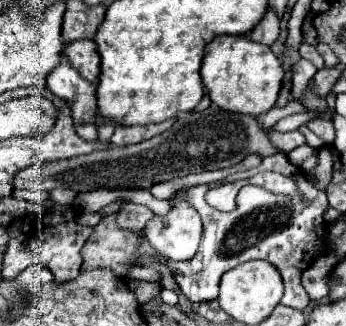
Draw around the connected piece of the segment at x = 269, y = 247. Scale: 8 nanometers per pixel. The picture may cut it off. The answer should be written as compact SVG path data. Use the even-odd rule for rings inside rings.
M276 153L272 157L266 157L262 161L260 167L256 167L254 171L248 173L238 173L228 177L226 181L236 181L240 177L250 177L254 173L260 171L276 171L282 173L290 179L296 181L300 193L304 193L308 197L308 205L302 205L300 199L296 197L278 197L272 195L260 187L254 185L246 185L242 187L242 191L238 193L238 207L230 213L220 213L214 207L210 207L204 199L206 191L210 189L208 185L200 185L200 187L190 187L190 189L182 189L176 199L188 201L200 215L202 215L202 223L204 223L204 231L202 231L202 241L200 241L200 249L198 253L190 259L190 261L180 261L180 263L168 263L168 259L162 259L160 253L154 253L156 259L164 265L170 267L170 271L174 273L174 279L180 287L180 291L192 301L192 303L204 303L204 301L214 301L218 297L218 283L222 273L226 273L228 269L252 261L252 259L264 259L268 263L272 263L278 273L284 279L284 297L280 303L288 305L288 307L296 307L296 309L306 309L310 303L308 293L304 291L304 287L300 285L300 275L306 267L310 267L318 255L320 255L320 243L328 243L328 225L324 223L322 215L328 209L328 199L326 193L316 189L312 183L308 183L304 179L304 171L296 165L292 165L288 161L286 155Z

